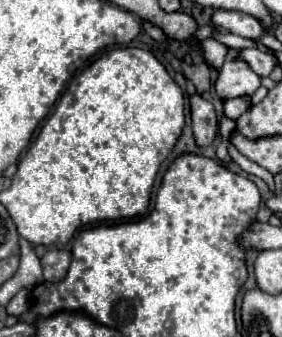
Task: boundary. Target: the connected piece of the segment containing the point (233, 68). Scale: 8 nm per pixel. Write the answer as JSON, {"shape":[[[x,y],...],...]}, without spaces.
{"shape":[[[230,48],[216,82],[216,92],[220,94],[220,98],[228,100],[244,94],[254,94],[258,86],[260,86],[260,76],[248,66],[248,62],[240,58],[238,48]]]}

